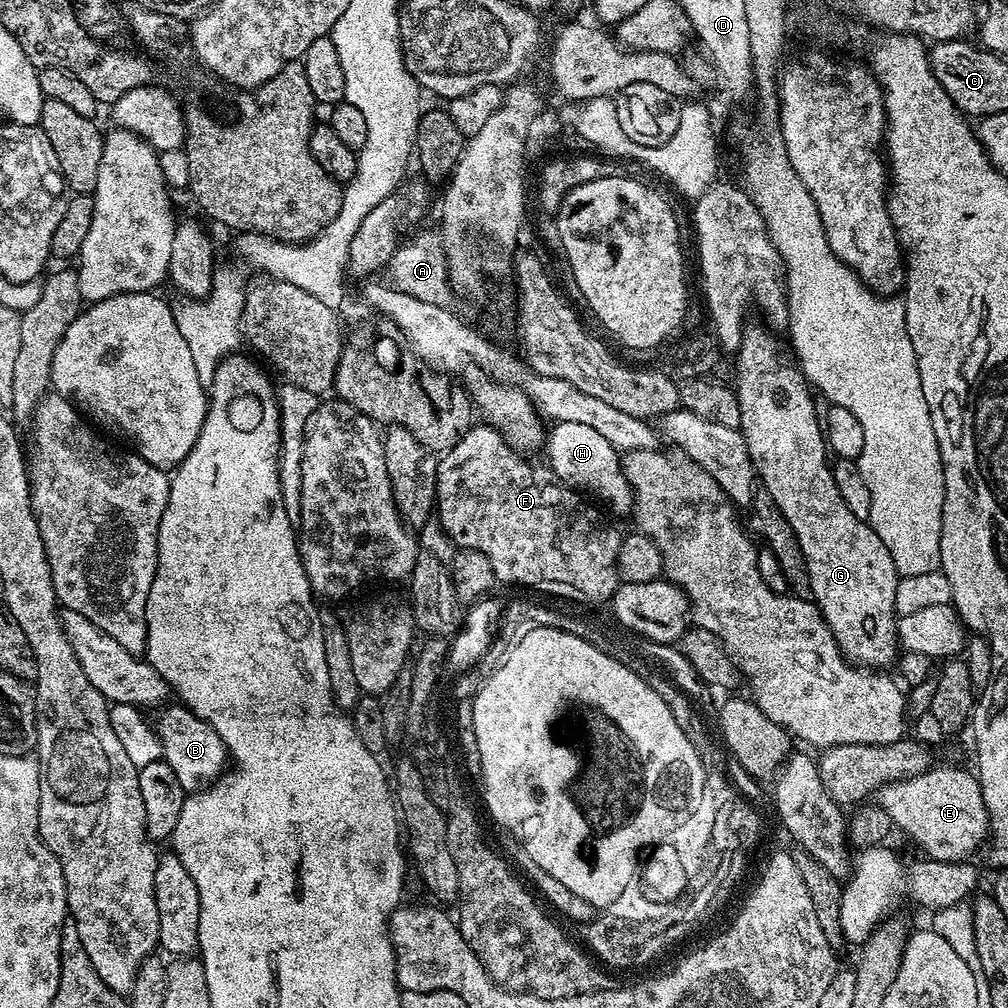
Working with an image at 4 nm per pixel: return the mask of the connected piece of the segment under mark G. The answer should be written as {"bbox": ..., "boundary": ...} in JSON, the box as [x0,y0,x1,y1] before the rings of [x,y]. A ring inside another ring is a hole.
{"bbox":[734,327,898,670],"boundary":[[[745,327],[740,347],[734,356],[737,360],[734,387],[738,406],[742,410],[739,430],[744,435],[752,467],[763,491],[768,492],[778,510],[786,514],[786,522],[790,522],[798,538],[798,546],[802,546],[802,554],[810,570],[812,600],[830,626],[842,655],[849,662],[869,670],[887,669],[884,667],[888,663],[891,665],[898,656],[898,617],[894,611],[898,573],[894,558],[890,558],[890,550],[886,550],[886,545],[882,543],[882,538],[878,538],[872,525],[862,518],[854,518],[846,502],[842,502],[834,482],[826,432],[821,417],[816,417],[810,385],[795,363],[787,364],[784,361],[779,342],[767,332],[767,327],[764,328]]]}

